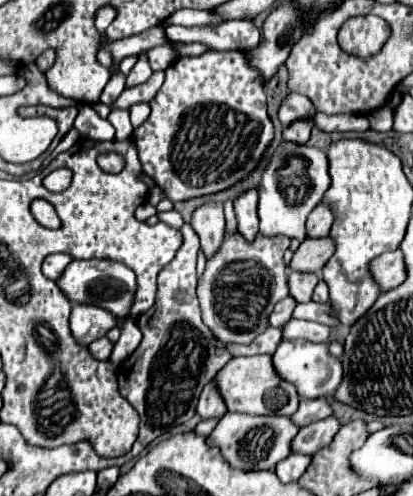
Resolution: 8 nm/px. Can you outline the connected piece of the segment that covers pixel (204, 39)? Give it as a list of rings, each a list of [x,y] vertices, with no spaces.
[[[226,21],[218,25],[216,29],[206,27],[180,27],[170,25],[164,29],[166,39],[174,43],[208,43],[218,51],[230,51],[230,49],[242,49],[242,45],[256,47],[260,41],[260,31],[252,21]]]

